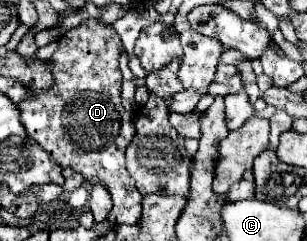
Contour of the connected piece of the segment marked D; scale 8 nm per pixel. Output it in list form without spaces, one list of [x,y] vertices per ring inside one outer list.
[[[97,19],[83,21],[79,27],[59,37],[59,49],[49,59],[55,77],[53,87],[43,93],[29,91],[33,99],[23,99],[17,105],[17,109],[21,111],[19,119],[27,129],[27,135],[37,143],[41,143],[41,147],[47,149],[63,169],[71,167],[79,171],[89,183],[99,179],[99,183],[107,183],[107,187],[111,187],[111,197],[113,197],[113,209],[109,213],[111,223],[137,223],[141,211],[141,195],[135,189],[133,177],[129,177],[125,169],[125,149],[135,135],[135,127],[131,127],[133,113],[131,111],[121,113],[119,89],[123,81],[119,71],[119,53],[121,53],[121,43],[113,25]]]

